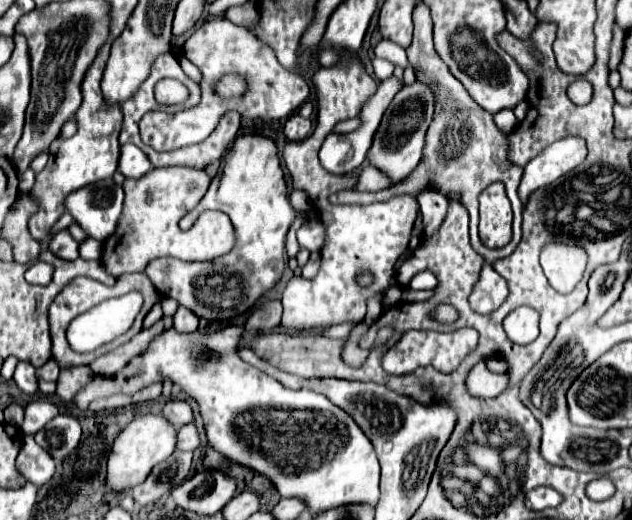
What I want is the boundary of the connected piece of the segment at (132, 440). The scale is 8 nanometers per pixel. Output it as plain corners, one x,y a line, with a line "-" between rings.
143,414
135,418
115,438
115,444
107,462
107,486
111,486
111,490
115,492
137,486
147,478
153,466
161,464
171,456
171,452
175,450
175,442
177,442
177,430
175,426
171,426
171,422
167,422
167,418
163,418
163,414

